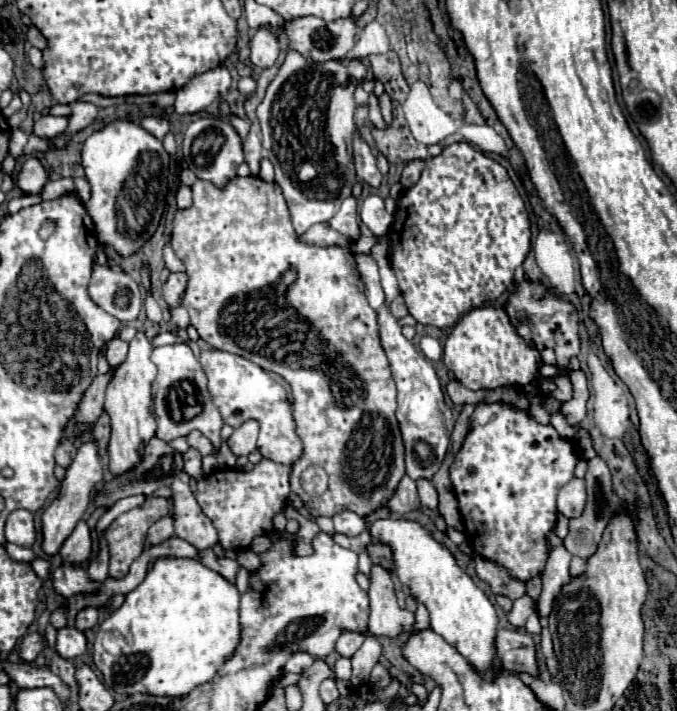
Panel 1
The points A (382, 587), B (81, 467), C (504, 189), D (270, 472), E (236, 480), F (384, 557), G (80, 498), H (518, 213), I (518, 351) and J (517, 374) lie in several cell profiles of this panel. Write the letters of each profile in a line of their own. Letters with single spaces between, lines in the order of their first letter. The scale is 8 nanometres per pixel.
A
B G
C H
D E
F
I J

